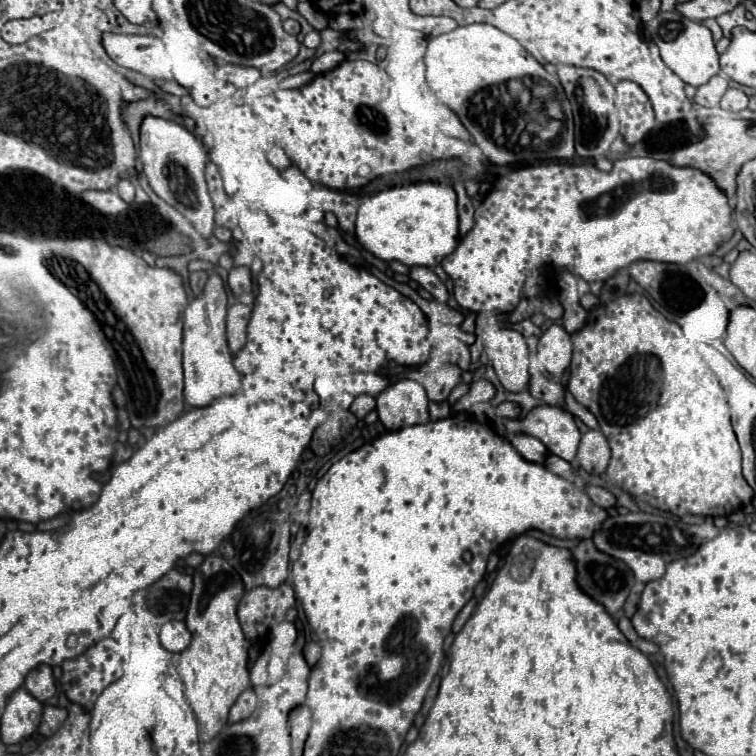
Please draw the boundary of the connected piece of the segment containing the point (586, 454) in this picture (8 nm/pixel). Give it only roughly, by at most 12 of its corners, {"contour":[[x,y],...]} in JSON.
{"contour":[[587,431],[577,451],[579,465],[603,475],[611,449],[601,431]]}

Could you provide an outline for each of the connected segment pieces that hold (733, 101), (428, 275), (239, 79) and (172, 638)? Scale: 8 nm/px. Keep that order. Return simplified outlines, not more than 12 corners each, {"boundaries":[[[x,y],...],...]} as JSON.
{"boundaries":[[[727,89],[721,107],[741,111],[749,97],[741,89]],[[411,267],[409,277],[437,301],[447,301],[447,289],[431,269]],[[221,65],[219,79],[247,87],[261,77],[259,69],[245,65]],[[169,621],[161,629],[161,645],[181,653],[191,643],[183,621]]]}

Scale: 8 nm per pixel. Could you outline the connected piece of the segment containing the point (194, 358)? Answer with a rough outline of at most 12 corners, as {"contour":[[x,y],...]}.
{"contour":[[219,273],[185,309],[187,405],[241,389]]}

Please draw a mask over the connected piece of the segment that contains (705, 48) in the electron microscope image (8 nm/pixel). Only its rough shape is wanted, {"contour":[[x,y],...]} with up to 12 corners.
{"contour":[[679,11],[647,23],[663,63],[693,87],[719,75],[711,31]]}

